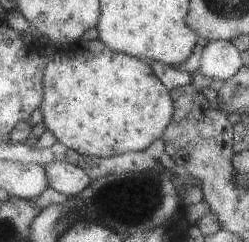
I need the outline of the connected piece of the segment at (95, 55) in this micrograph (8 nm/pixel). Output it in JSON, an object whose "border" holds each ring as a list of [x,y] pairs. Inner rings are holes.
{"border":[[[98,38],[91,41],[79,39],[70,44],[62,46],[57,45],[45,58],[46,63],[42,77],[43,95],[39,104],[42,116],[41,122],[44,124],[45,128],[54,135],[54,138],[56,138],[59,143],[62,143],[69,149],[75,150],[83,155],[92,155],[102,158],[121,155],[128,151],[144,151],[153,140],[160,138],[166,125],[170,122],[171,114],[173,113],[173,104],[169,95],[169,90],[158,81],[158,78],[152,73],[152,70],[146,65],[145,61],[130,56],[129,54],[112,50]]]}

